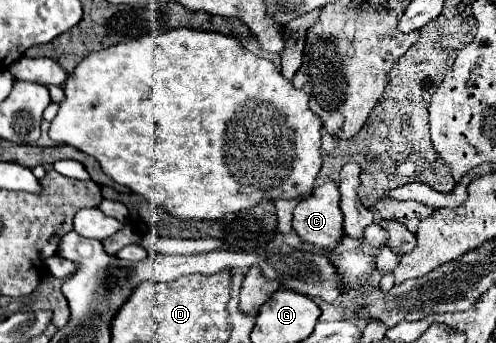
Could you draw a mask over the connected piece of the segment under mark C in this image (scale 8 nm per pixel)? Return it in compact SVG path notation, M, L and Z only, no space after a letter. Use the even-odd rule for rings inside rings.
M335 183L317 187L311 197L297 203L293 211L293 231L303 243L333 249L343 237L343 213L339 209L339 189Z

